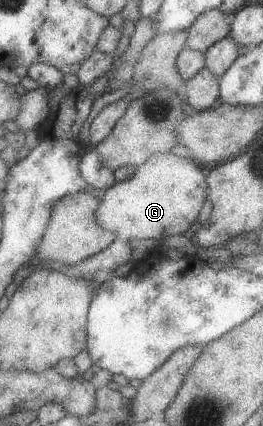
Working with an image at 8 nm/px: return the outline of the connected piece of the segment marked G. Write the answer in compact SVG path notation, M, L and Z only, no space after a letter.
M170 153L156 154L139 168L135 178L116 184L105 194L98 210L99 224L128 241L162 241L178 234L192 234L206 200L211 197L208 178L208 170L192 158Z

